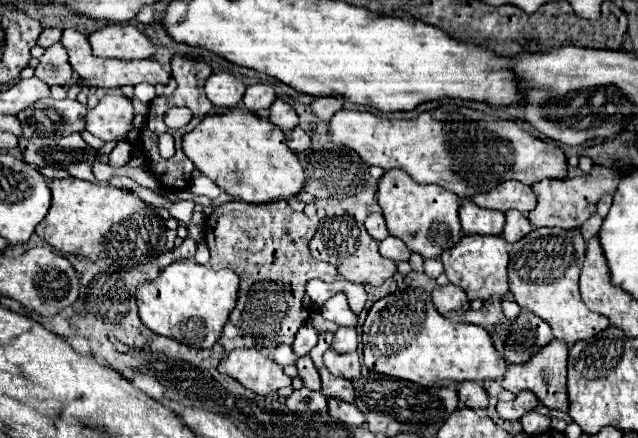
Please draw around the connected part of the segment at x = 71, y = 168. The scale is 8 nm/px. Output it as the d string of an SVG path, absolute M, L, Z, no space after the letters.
M74 132L66 138L60 138L60 140L20 138L18 148L22 150L24 160L36 164L38 168L44 168L44 166L62 168L62 170L68 170L76 178L96 182L96 178L92 174L92 164L96 160L98 152L94 148L90 148L78 132Z

